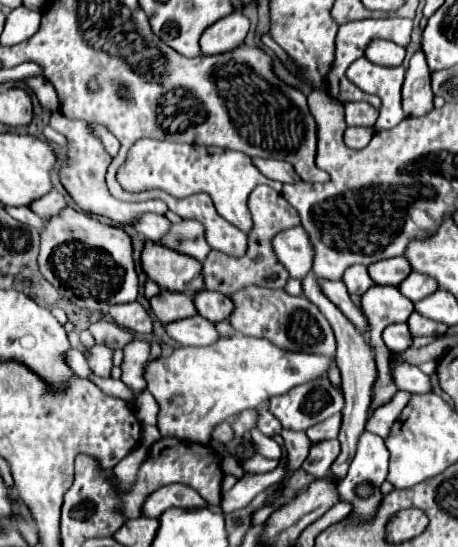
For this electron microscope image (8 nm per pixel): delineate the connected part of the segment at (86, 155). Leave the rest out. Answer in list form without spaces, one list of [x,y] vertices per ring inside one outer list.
[[[57,110],[51,114],[49,124],[51,124],[51,128],[55,128],[63,136],[67,136],[67,140],[69,140],[69,150],[67,150],[69,160],[61,170],[61,182],[67,188],[67,192],[73,196],[73,200],[77,202],[79,208],[83,208],[85,212],[91,212],[91,214],[107,216],[115,224],[131,224],[133,216],[139,216],[141,212],[165,214],[167,206],[163,206],[163,204],[127,204],[127,202],[121,202],[109,194],[107,184],[105,184],[107,154],[101,154],[101,140],[91,132],[91,128],[87,128],[87,122],[67,118]]]

